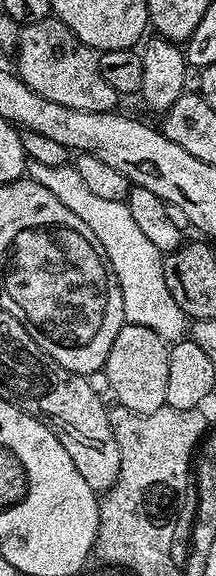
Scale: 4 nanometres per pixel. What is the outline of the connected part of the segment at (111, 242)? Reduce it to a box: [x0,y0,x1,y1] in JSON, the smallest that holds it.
[26,158,189,345]

